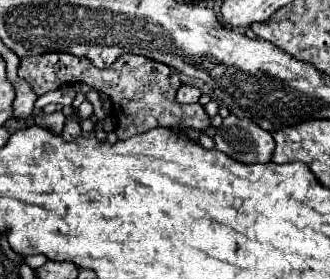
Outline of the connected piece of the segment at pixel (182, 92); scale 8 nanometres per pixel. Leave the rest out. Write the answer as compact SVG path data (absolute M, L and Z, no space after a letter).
M183 85L183 87L177 91L177 101L179 101L179 103L197 103L199 97L201 97L199 89L189 87L189 85Z

